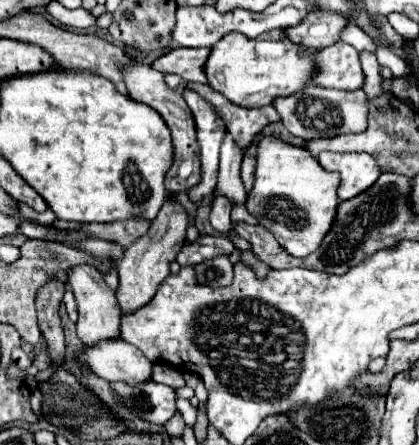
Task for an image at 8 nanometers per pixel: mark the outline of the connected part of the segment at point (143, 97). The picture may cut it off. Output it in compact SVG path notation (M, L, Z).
M132 64L124 68L124 82L130 92L130 98L136 102L142 102L150 108L154 108L164 122L168 124L174 140L174 164L170 172L166 174L166 190L168 192L186 192L188 188L196 186L200 182L200 148L196 144L196 124L192 124L192 112L188 112L188 104L182 98L180 90L172 90L164 82L164 74L154 70L152 66L146 64Z

